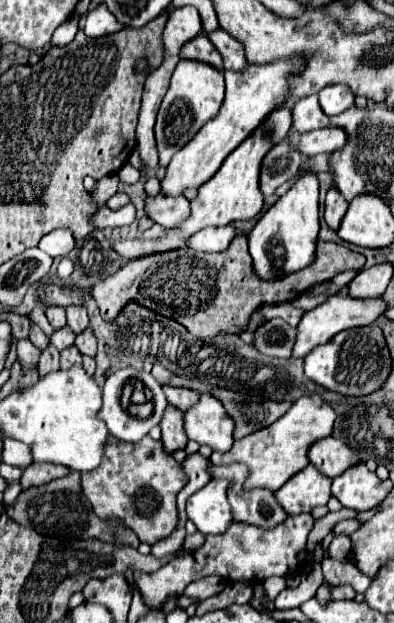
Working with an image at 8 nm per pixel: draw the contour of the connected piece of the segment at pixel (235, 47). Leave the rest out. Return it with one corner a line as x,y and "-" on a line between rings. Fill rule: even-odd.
216,29
212,33
206,33
206,37
212,41
212,45
218,49
218,53
224,59
224,69
232,69
232,71
242,71
248,61
244,57
244,47
230,37
228,33
224,33
222,29

